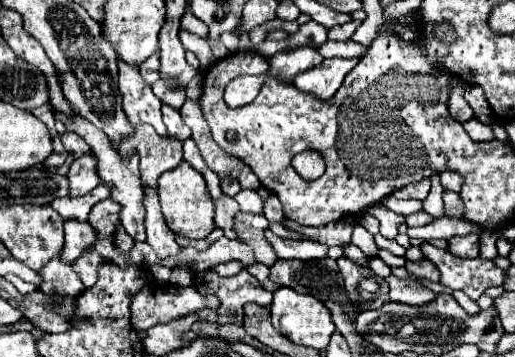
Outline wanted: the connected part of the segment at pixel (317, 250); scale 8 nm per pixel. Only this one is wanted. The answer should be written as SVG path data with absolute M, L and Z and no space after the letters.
M266 230L266 238L272 244L278 258L286 260L322 260L326 258L328 246L318 242L298 242L298 240L284 240L274 236L270 230Z

